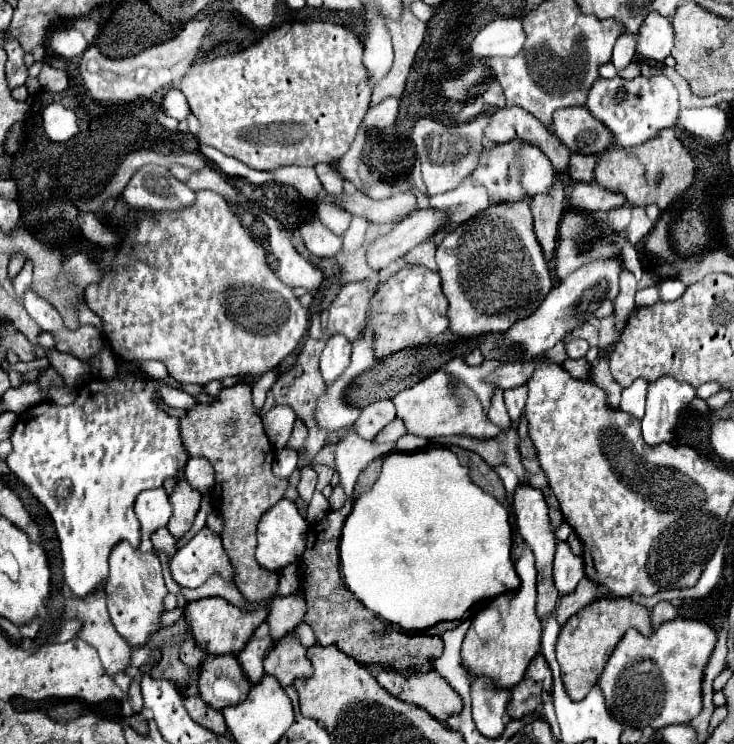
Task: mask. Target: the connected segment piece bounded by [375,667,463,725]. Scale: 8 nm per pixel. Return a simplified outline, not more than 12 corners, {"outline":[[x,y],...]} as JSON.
{"outline":[[375,667],[393,697],[447,725],[461,713],[459,693],[437,673],[403,677]]}

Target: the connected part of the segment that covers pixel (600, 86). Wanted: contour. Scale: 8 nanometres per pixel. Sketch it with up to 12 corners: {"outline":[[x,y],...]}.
{"outline":[[665,75],[599,77],[585,107],[633,147],[675,127]]}

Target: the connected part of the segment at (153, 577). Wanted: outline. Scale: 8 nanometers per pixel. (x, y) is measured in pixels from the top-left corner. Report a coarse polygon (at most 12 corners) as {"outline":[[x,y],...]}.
{"outline":[[121,541],[105,597],[117,633],[143,647],[169,593],[157,553]]}

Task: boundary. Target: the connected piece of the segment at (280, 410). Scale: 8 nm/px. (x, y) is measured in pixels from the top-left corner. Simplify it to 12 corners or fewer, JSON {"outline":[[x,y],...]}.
{"outline":[[273,407],[263,417],[275,449],[283,449],[295,423],[293,409]]}

